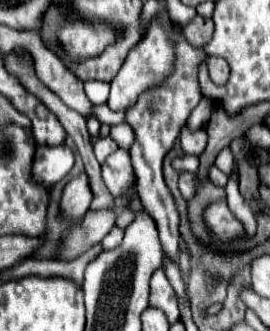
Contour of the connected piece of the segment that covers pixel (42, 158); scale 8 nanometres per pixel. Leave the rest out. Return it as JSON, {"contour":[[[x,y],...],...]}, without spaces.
{"contour":[[[66,144],[38,146],[32,160],[32,180],[44,188],[52,188],[70,172],[72,164],[74,156]]]}

